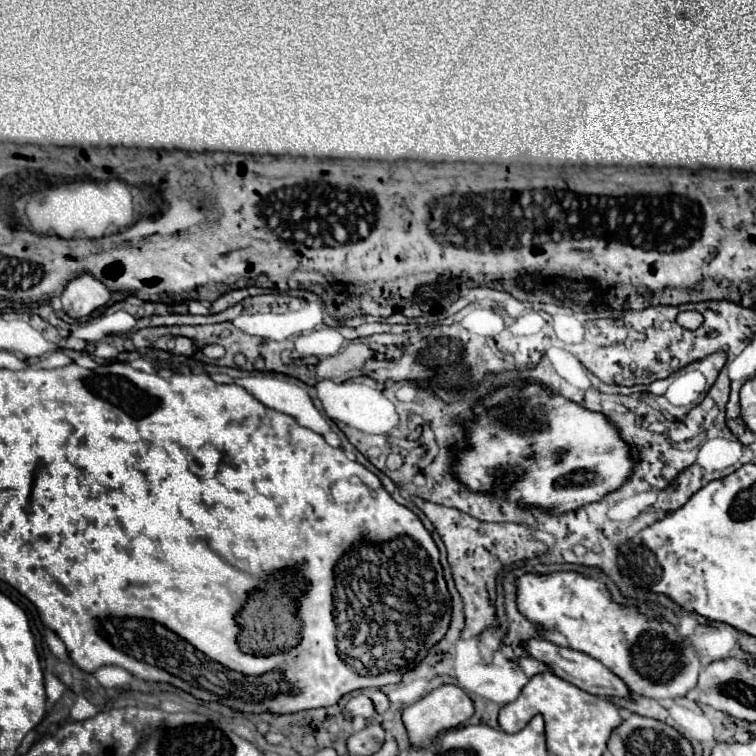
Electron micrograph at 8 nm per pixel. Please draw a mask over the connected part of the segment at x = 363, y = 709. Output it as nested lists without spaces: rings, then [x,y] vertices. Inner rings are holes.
[[[361,693],[361,695],[355,695],[347,701],[347,705],[343,707],[343,717],[345,719],[355,719],[355,717],[365,717],[365,719],[371,719],[375,715],[375,709],[373,709],[373,703],[371,699]]]

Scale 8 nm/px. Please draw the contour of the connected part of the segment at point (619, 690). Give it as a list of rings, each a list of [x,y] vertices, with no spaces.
[[[531,639],[531,641],[525,643],[525,649],[529,651],[529,655],[533,659],[547,663],[557,677],[577,685],[579,689],[583,689],[587,693],[593,693],[593,695],[599,695],[599,697],[629,697],[631,695],[631,689],[611,669],[603,667],[603,663],[599,663],[597,659],[593,659],[589,655],[583,655],[581,651],[559,647],[559,645],[553,645],[553,643],[545,641],[545,639]]]

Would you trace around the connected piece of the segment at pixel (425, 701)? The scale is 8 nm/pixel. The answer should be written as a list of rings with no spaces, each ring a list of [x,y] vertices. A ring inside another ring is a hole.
[[[443,685],[433,689],[429,695],[419,699],[417,703],[403,709],[403,725],[409,735],[409,745],[415,749],[429,747],[443,731],[457,729],[473,715],[473,701],[455,685]]]

